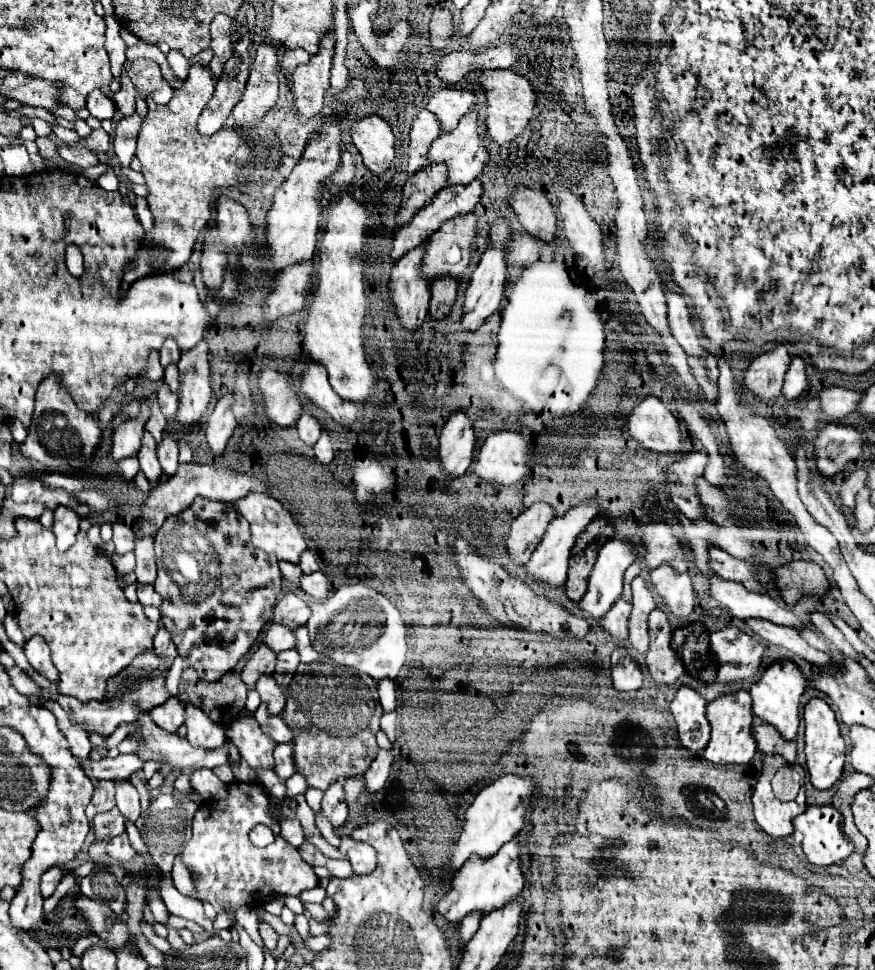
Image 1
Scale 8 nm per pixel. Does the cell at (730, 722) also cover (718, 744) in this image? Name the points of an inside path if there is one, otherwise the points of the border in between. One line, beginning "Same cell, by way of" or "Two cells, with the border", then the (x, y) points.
Same cell, by way of (717, 731)

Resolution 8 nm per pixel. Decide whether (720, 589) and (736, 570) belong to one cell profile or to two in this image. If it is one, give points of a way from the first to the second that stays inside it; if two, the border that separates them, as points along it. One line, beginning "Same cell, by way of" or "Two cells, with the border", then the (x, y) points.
Two cells, with the border (716, 574), (719, 577), (726, 579), (727, 581), (742, 583), (749, 591), (765, 594)

